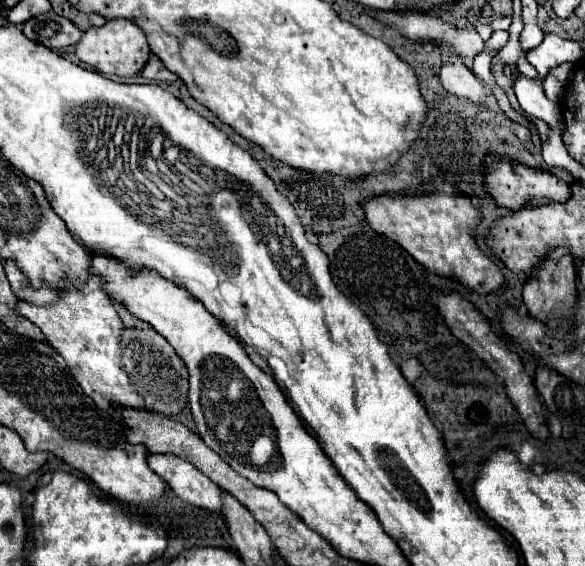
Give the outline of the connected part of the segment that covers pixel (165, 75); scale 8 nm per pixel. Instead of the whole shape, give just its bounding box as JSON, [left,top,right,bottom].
[142,55,176,81]

